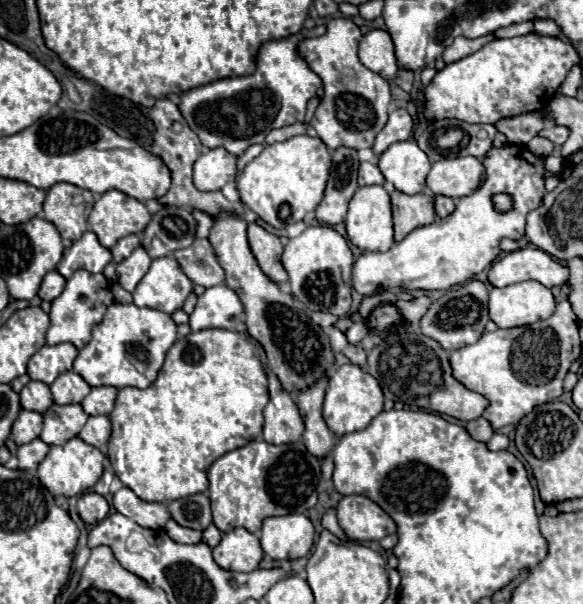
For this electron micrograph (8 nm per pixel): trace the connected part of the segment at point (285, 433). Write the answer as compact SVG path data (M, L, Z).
M278 392L264 408L264 440L268 444L288 444L300 440L304 432L302 416L288 392Z

